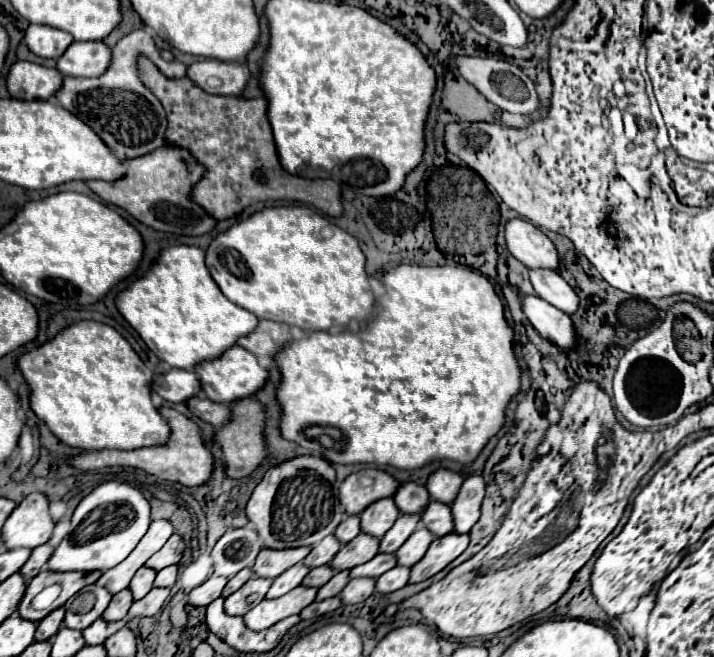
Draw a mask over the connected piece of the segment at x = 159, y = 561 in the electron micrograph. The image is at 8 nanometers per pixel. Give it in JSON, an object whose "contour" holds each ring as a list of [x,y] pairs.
{"contour":[[[174,534],[148,562],[146,566],[154,568],[154,570],[162,570],[170,564],[178,564],[182,560],[182,554],[184,554],[184,538],[180,534]]]}

